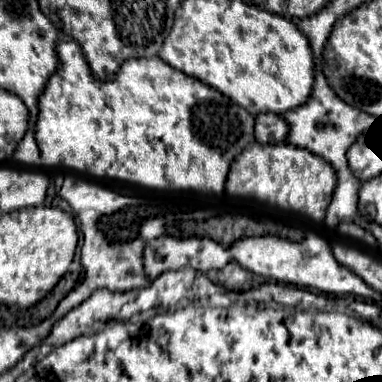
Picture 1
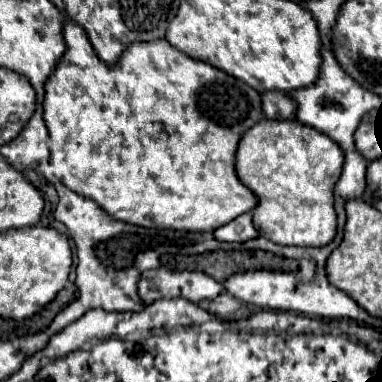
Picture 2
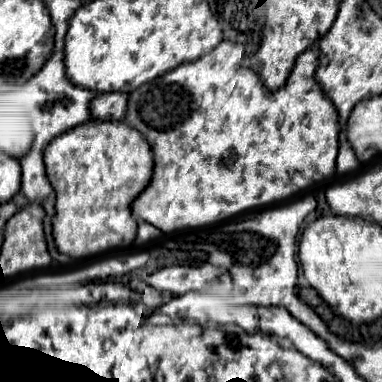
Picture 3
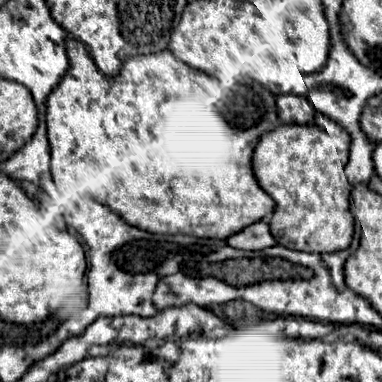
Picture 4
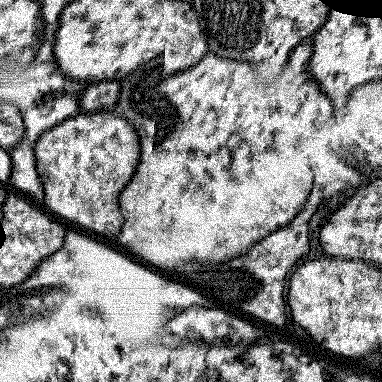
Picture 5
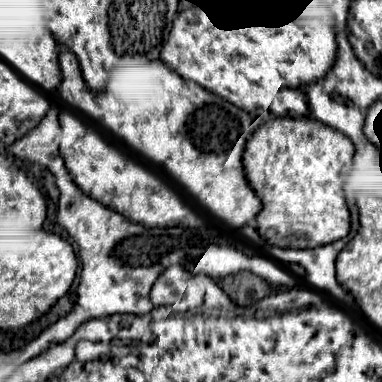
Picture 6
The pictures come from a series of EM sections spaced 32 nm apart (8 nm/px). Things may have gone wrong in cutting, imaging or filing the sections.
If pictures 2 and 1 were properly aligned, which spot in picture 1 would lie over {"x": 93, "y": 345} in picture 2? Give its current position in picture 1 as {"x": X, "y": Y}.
{"x": 96, "y": 332}

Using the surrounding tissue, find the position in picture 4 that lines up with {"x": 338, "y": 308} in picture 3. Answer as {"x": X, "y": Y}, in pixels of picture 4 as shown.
{"x": 47, "y": 311}

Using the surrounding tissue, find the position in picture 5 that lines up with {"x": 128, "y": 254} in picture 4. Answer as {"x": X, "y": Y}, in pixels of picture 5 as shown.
{"x": 246, "y": 283}

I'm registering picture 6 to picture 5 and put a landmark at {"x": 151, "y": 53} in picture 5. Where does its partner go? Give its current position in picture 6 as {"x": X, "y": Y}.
{"x": 221, "y": 92}

